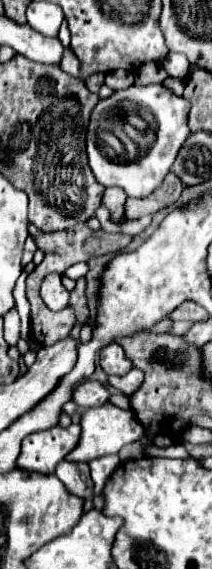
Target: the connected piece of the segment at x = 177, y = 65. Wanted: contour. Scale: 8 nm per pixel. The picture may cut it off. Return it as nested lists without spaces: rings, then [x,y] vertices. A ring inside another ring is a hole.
[[[170,52],[164,60],[164,70],[168,72],[168,76],[174,76],[174,78],[184,78],[186,72],[190,68],[190,62],[184,54],[178,54],[178,52]]]

